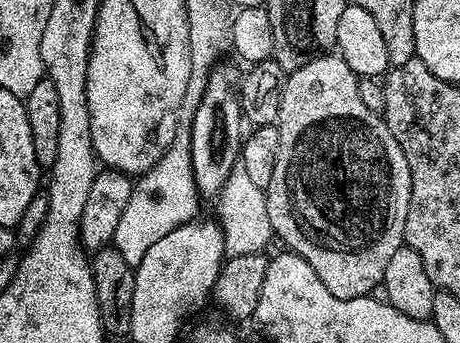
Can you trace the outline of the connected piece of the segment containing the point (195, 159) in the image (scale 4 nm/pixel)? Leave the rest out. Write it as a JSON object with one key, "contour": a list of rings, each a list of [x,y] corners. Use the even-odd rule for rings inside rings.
{"contour":[[[216,64],[211,74],[207,76],[207,86],[203,92],[202,99],[195,112],[190,114],[189,128],[191,131],[191,173],[195,177],[195,188],[199,190],[204,198],[214,198],[227,182],[227,176],[231,170],[236,168],[239,159],[239,147],[241,138],[245,133],[245,122],[243,112],[239,106],[239,79],[240,70],[235,70],[231,65]]]}

